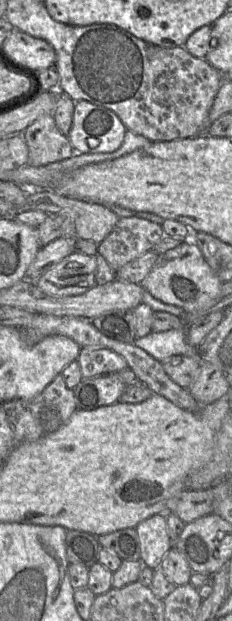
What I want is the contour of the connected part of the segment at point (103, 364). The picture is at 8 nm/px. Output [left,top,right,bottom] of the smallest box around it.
[77,347,128,378]

